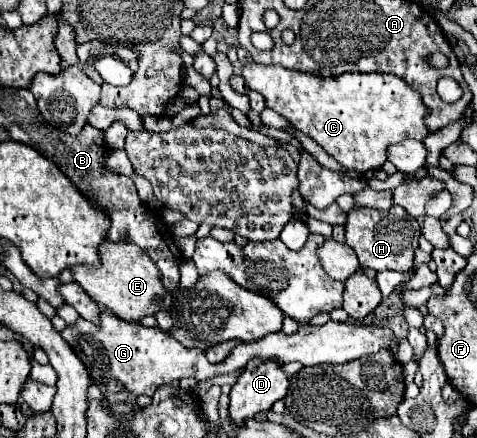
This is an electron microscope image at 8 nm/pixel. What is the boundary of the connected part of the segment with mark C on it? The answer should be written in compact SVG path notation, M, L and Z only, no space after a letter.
M247 61L242 76L250 90L264 96L266 108L284 116L294 128L316 140L342 166L368 172L386 162L386 148L406 138L424 140L430 132L424 126L426 106L422 98L394 74L340 74L336 78L312 76L280 65Z

